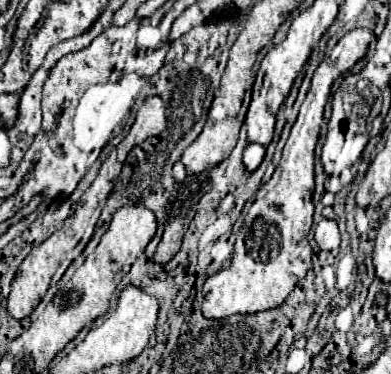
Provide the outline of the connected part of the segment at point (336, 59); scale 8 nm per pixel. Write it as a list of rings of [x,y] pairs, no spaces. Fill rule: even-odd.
[[[353,29],[341,37],[335,49],[317,67],[311,89],[301,105],[299,117],[291,129],[291,135],[283,147],[281,155],[281,177],[275,189],[271,189],[261,201],[255,201],[243,221],[237,235],[231,265],[211,277],[203,285],[201,311],[207,319],[223,319],[235,313],[259,313],[265,309],[279,307],[287,295],[295,289],[297,281],[303,279],[311,267],[311,247],[307,241],[313,223],[313,189],[315,189],[315,145],[319,139],[319,129],[323,123],[324,108],[331,93],[333,81],[347,69],[351,69],[359,59],[365,57],[369,41],[369,29]]]

